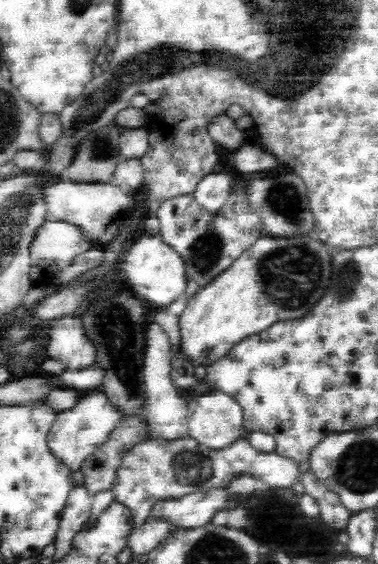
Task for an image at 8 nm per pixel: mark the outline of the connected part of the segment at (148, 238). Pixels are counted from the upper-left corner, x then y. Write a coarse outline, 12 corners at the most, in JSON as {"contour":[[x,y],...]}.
{"contour":[[143,234],[120,257],[133,293],[156,306],[184,296],[184,261]]}

